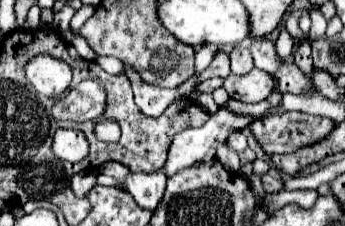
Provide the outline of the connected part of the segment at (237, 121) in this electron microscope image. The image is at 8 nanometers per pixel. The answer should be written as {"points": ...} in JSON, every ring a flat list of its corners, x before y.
{"points":[[221,108,215,116,207,120,201,128,187,128,173,138,169,148,167,162,163,172,167,178,183,170,185,166,193,166,193,162,209,162,215,156,215,148,219,142,227,138,227,134,235,128,243,128,253,120,253,116,235,116,229,110]]}

